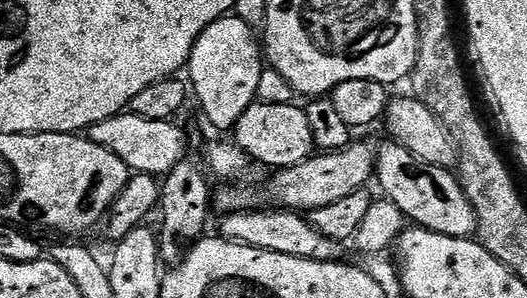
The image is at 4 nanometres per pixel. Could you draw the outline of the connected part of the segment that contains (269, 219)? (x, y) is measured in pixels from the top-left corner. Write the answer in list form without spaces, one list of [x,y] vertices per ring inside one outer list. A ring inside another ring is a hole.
[[[282,207],[270,208],[228,213],[222,218],[223,222],[220,223],[218,232],[227,241],[240,241],[242,245],[257,247],[265,251],[277,251],[281,255],[293,255],[301,259],[334,261],[340,256],[340,242],[328,241],[327,238],[320,235],[302,212]]]

